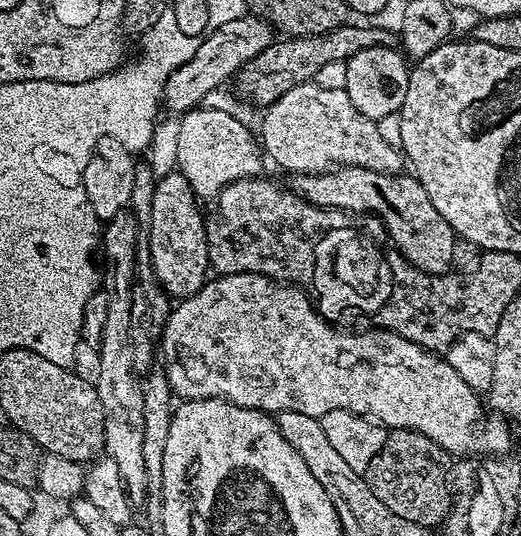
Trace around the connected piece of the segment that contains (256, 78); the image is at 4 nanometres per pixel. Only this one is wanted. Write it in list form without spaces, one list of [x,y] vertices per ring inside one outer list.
[[[349,24],[334,28],[325,34],[302,34],[288,36],[283,40],[274,40],[266,49],[258,52],[258,56],[251,58],[247,64],[236,71],[234,90],[241,99],[249,98],[250,101],[257,102],[260,108],[267,108],[273,102],[277,102],[290,88],[303,82],[313,81],[316,73],[324,64],[334,61],[347,62],[348,59],[366,48],[374,48],[375,46],[395,47],[397,42],[397,35],[386,32],[382,28],[370,28],[366,24],[360,24],[360,26]]]

